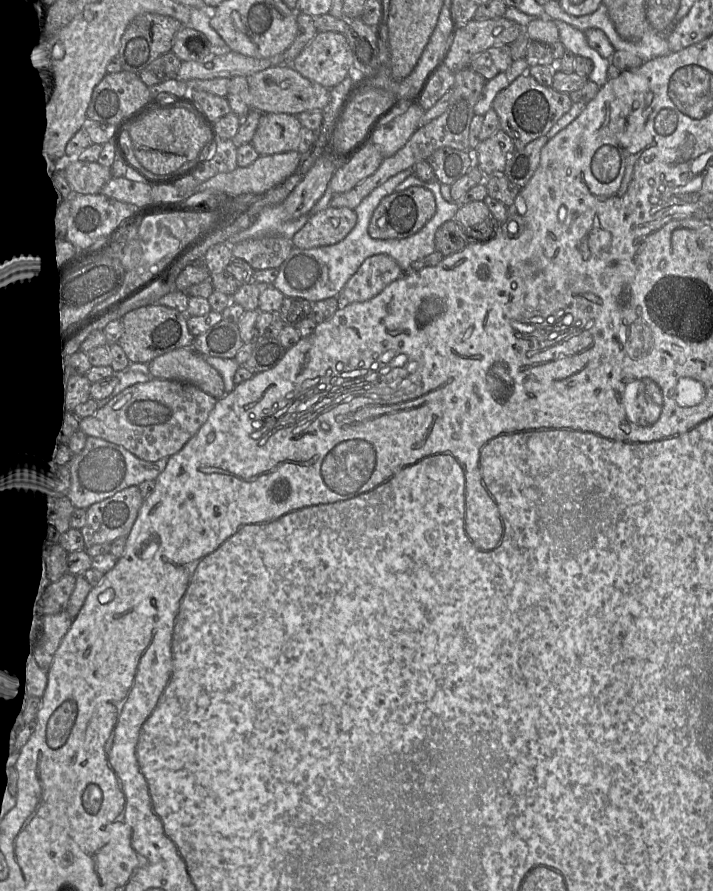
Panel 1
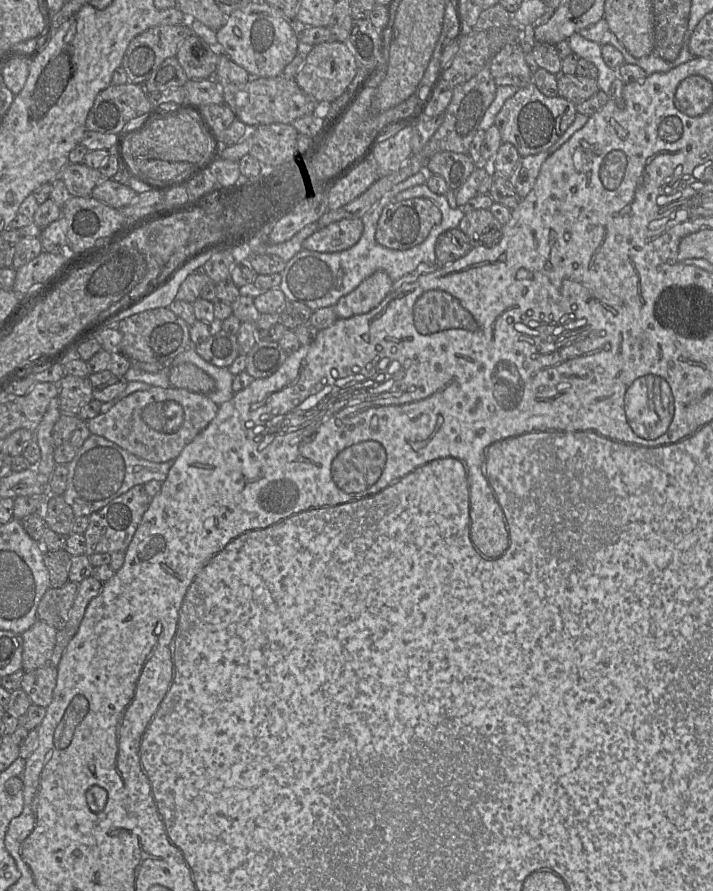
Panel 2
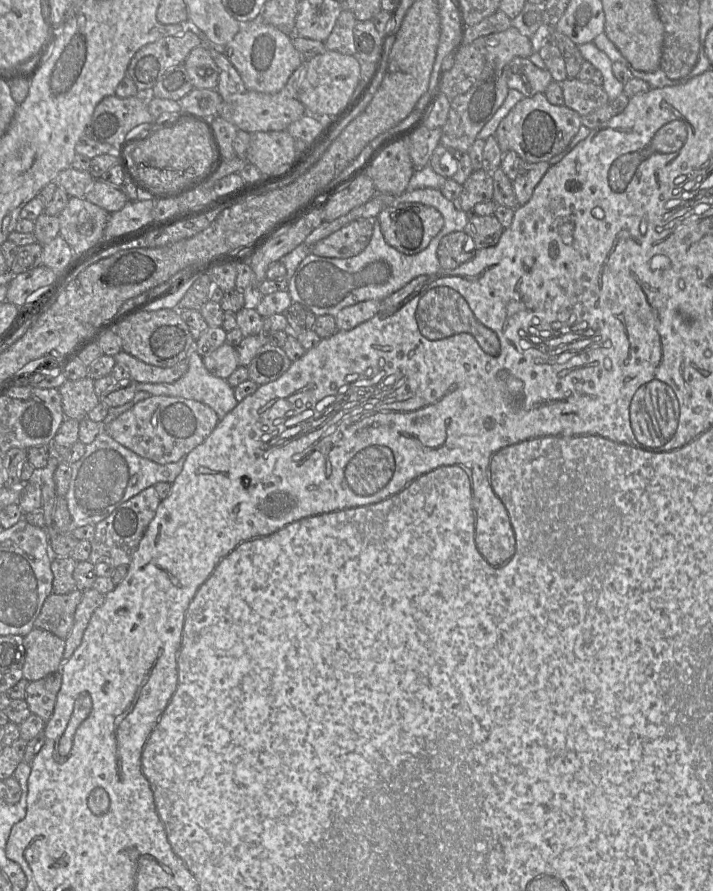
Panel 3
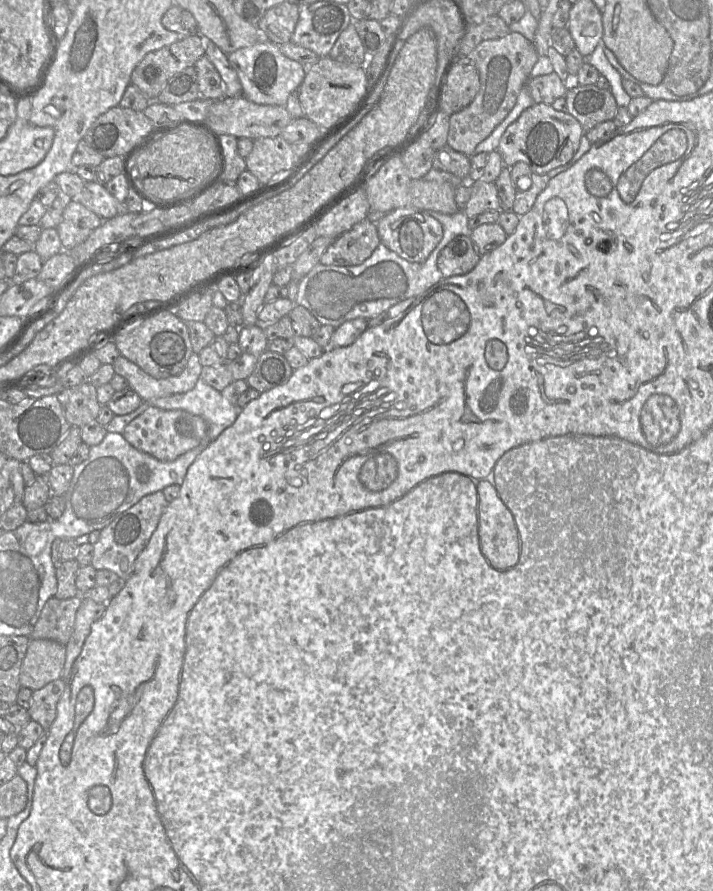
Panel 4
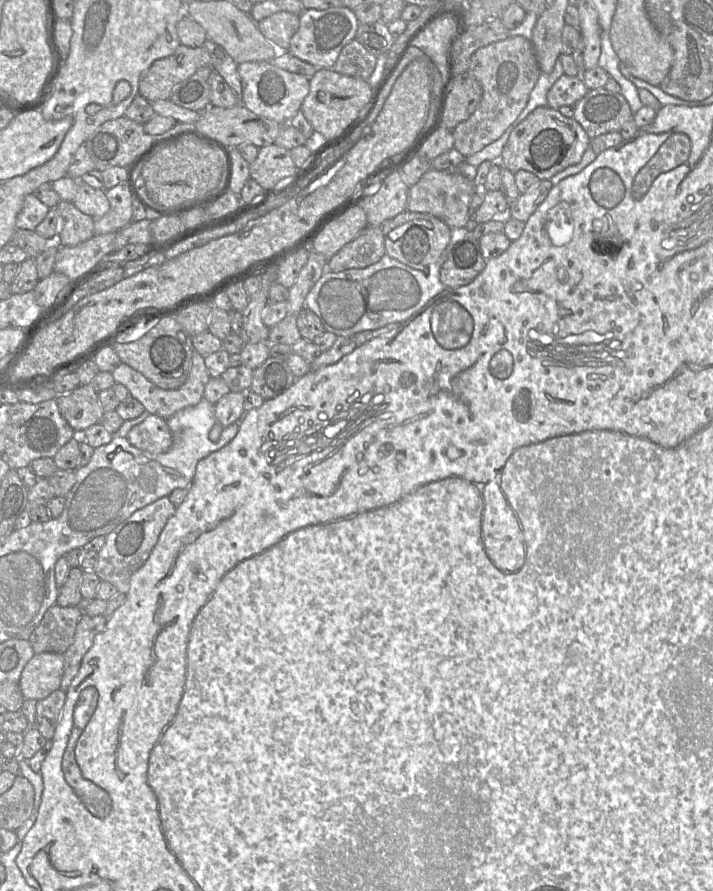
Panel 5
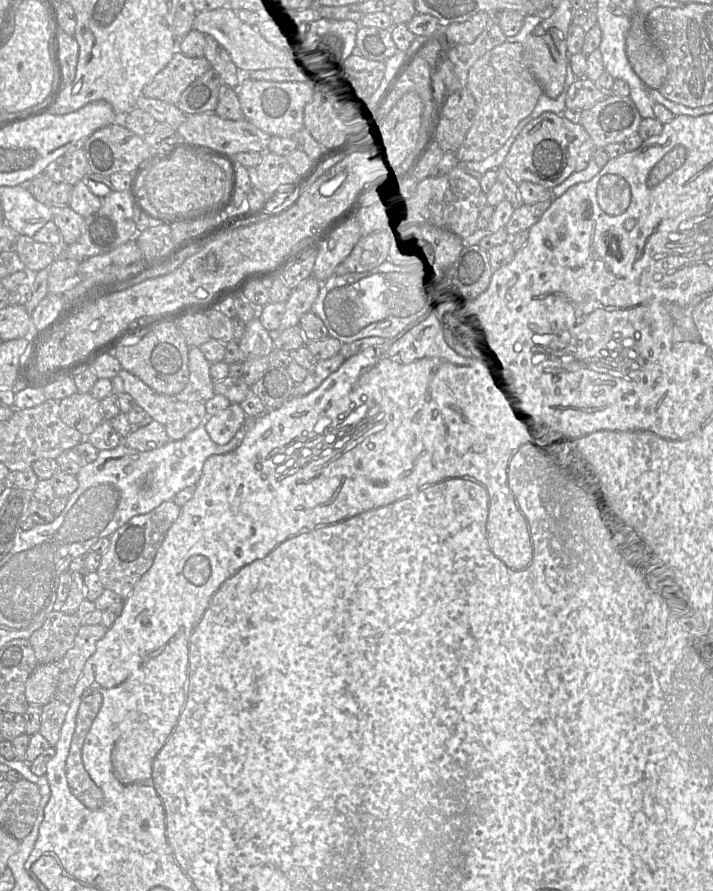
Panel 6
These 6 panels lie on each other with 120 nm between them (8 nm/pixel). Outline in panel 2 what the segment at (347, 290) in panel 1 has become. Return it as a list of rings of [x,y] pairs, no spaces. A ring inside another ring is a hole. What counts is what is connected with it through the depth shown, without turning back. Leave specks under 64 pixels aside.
[[[377,271],[335,305],[338,318],[365,314],[377,307],[392,291],[393,281],[384,271]]]

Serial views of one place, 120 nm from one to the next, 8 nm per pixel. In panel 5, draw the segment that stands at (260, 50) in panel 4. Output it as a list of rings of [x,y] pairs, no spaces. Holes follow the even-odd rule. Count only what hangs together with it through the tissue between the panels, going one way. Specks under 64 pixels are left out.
[[[270,61],[241,63],[238,73],[242,85],[242,104],[253,113],[282,125],[289,124],[309,93],[308,77],[283,70]]]

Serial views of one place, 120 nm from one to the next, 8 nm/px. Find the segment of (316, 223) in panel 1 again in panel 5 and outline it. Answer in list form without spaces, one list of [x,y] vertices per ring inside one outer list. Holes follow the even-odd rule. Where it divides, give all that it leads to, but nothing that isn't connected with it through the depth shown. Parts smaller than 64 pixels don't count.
[[[366,226],[350,242],[327,260],[328,271],[362,269],[377,263],[386,253],[381,226]]]

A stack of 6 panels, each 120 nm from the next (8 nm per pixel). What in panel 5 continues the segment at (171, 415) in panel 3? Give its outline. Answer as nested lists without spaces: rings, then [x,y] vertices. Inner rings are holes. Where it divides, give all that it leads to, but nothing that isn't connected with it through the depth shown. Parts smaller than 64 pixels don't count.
[[[153,414],[131,428],[126,439],[132,446],[153,454],[167,452],[172,446],[172,433],[167,421]]]

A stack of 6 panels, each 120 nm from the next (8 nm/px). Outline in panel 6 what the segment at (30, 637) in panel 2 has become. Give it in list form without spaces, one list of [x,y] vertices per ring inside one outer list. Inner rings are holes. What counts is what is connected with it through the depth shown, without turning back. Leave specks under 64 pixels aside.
[[[59,663],[38,664],[25,685],[28,705],[43,707],[54,699],[59,678]]]

